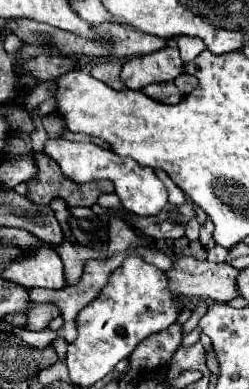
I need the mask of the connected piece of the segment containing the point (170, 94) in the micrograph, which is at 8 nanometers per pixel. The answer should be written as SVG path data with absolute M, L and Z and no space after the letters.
M155 83L155 85L147 85L143 87L143 93L149 95L151 99L159 101L159 103L167 103L167 105L175 105L181 101L181 91L175 87L175 83Z

